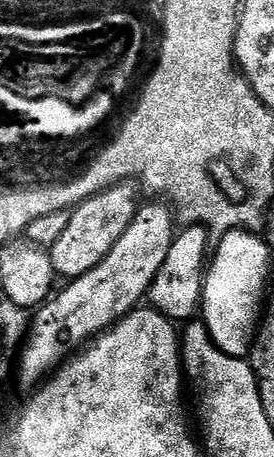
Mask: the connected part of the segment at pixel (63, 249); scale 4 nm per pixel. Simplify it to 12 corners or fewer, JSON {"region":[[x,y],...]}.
{"region":[[127,181],[70,211],[53,274],[96,269],[138,214]]}

